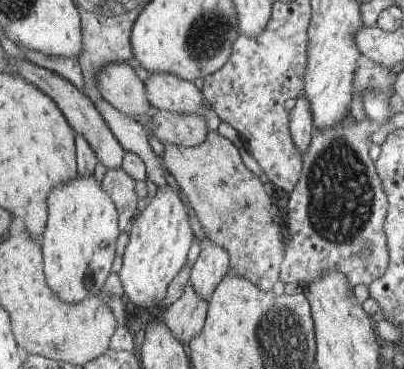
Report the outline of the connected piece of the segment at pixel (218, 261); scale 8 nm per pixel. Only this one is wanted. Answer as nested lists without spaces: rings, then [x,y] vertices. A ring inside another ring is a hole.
[[[204,239],[200,254],[192,266],[190,282],[201,296],[210,300],[224,276],[230,273],[231,253],[222,244]]]

